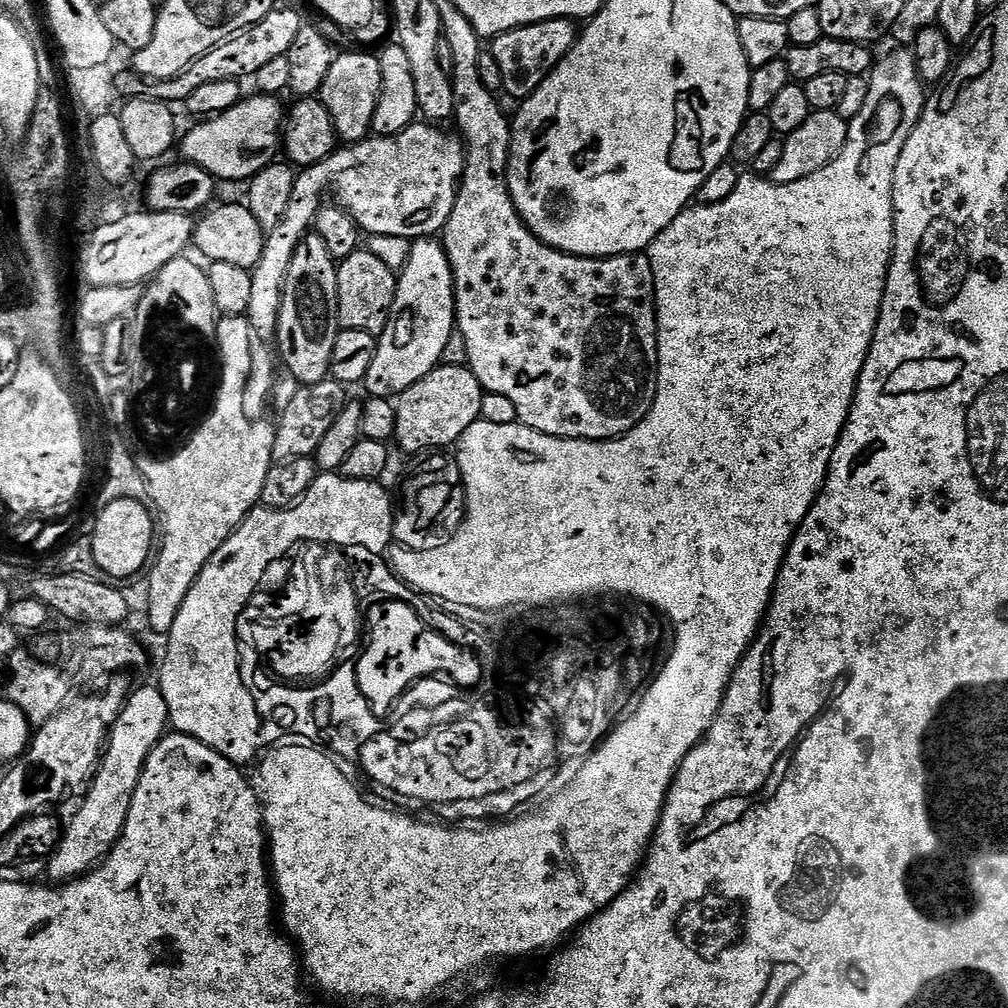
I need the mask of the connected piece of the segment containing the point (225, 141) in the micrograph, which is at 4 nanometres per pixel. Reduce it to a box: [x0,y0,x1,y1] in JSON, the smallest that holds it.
[178,94,286,182]

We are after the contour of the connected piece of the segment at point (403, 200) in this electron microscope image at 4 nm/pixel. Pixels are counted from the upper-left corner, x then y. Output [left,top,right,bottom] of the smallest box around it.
[246,122,465,341]

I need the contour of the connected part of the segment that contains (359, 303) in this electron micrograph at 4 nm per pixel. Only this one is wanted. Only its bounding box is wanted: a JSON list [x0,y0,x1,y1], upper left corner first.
[336,250,397,338]

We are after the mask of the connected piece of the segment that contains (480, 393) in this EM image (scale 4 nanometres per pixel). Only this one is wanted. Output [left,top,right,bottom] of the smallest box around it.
[395,363,486,452]

